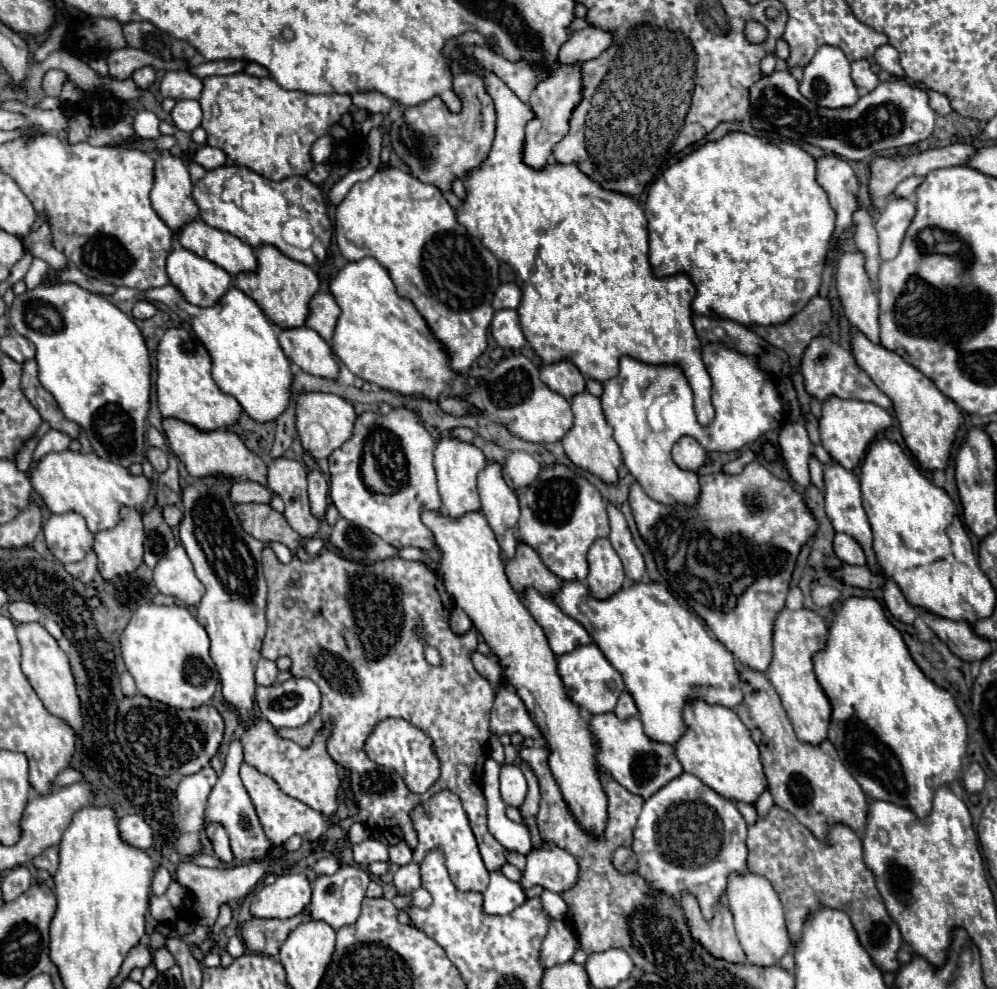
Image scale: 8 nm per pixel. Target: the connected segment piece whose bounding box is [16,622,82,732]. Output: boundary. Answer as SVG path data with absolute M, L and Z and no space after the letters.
M40 622L16 624L16 636L22 646L22 672L28 678L34 692L44 702L44 706L50 714L64 718L76 732L80 732L82 712L80 712L80 700L76 696L74 676L70 672L68 656L60 650L58 642L46 632L46 628L40 626Z

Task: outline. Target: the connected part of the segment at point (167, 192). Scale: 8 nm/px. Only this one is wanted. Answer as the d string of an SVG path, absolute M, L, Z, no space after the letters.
M160 152L154 160L152 206L174 232L198 216L198 206L190 196L188 164L170 152Z

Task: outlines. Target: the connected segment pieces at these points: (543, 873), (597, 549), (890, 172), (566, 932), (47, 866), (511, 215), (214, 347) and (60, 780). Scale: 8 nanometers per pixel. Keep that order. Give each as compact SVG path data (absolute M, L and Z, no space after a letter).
M544 844L540 850L532 850L528 854L528 864L519 882L524 888L538 885L550 892L562 894L576 884L578 870L576 858L570 852L554 844Z
M598 538L592 544L592 548L588 550L588 566L590 572L586 582L596 598L604 600L606 596L622 588L624 568L608 538Z
M952 144L946 148L938 148L938 150L924 150L912 156L898 156L898 158L876 158L870 164L870 194L874 200L874 206L878 208L878 212L882 212L882 208L886 206L888 198L892 196L894 188L898 182L902 182L908 176L926 176L930 170L936 168L946 168L946 166L960 166L960 164L968 164L968 160L976 154L976 148L972 144Z
M552 920L548 936L542 942L540 962L544 968L568 962L578 950L578 938L574 928L564 920Z
M56 846L46 848L46 850L44 850L40 856L36 856L32 862L34 862L36 868L42 868L42 870L54 874L56 868L58 868L58 848L56 848Z
M462 54L460 56L460 64L462 68L466 68L466 72L472 72L476 76L480 76L484 80L484 86L486 86L486 92L488 96L492 96L492 102L494 102L494 108L496 108L496 136L494 136L494 142L492 142L492 148L486 156L486 160L468 170L462 178L464 182L464 188L466 188L466 198L460 202L460 208L456 210L456 218L462 226L466 226L466 230L476 236L498 260L510 264L516 272L516 284L520 284L520 290L522 290L522 302L518 306L518 316L520 316L520 328L526 336L526 340L530 342L530 346L536 350L536 354L542 358L542 362L546 364L554 364L562 358L568 358L572 360L578 370L584 374L584 376L590 376L598 382L606 382L608 378L614 378L618 374L618 360L622 356L632 356L640 362L646 362L646 364L678 364L690 386L692 386L692 392L694 392L694 406L696 406L696 414L698 414L698 420L702 424L710 424L712 418L714 418L714 408L712 408L712 402L710 402L710 390L712 390L712 380L710 380L710 374L706 372L706 366L702 362L702 346L700 346L700 340L694 332L694 326L692 326L692 300L696 296L696 286L692 284L692 280L686 276L686 274L676 274L676 276L656 276L652 272L652 266L648 262L648 230L646 230L646 216L644 216L644 210L636 204L634 198L630 196L624 196L620 192L608 192L606 188L600 188L600 184L596 184L590 176L586 176L584 172L580 172L580 168L576 168L576 164L546 164L542 170L534 170L530 166L524 164L522 160L522 150L524 150L524 128L526 124L534 118L534 112L528 104L524 104L496 74L480 68L476 64L476 60L472 56L466 56Z
M166 284L162 288L146 290L144 298L148 302L164 302L180 318L190 322L192 332L206 346L212 358L214 382L224 394L234 396L250 418L254 418L256 422L270 422L286 410L292 382L288 358L278 344L270 320L250 296L232 286L214 306L202 308L186 302L182 292L174 284Z
M66 768L66 770L62 770L56 778L54 778L54 782L52 782L52 786L54 788L60 788L60 786L70 786L70 784L74 784L74 782L80 782L80 772L76 772L74 768Z

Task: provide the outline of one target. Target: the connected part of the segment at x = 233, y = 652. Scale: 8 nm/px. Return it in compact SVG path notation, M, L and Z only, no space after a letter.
M216 474L216 476L204 476L196 484L188 484L182 488L184 518L180 522L180 540L194 564L196 576L206 586L206 594L202 596L202 600L198 604L198 622L208 632L210 656L220 672L222 694L234 708L238 708L242 720L250 720L252 706L254 706L254 690L256 690L254 668L256 668L256 662L260 660L260 648L262 648L262 640L266 634L266 616L264 616L264 612L266 612L266 580L262 574L262 550L270 546L278 556L286 556L286 554L290 554L290 550L286 546L282 546L280 542L260 542L242 530L240 520L234 512L234 504L230 500L230 486L232 484L234 484L234 480L230 480L228 476Z

